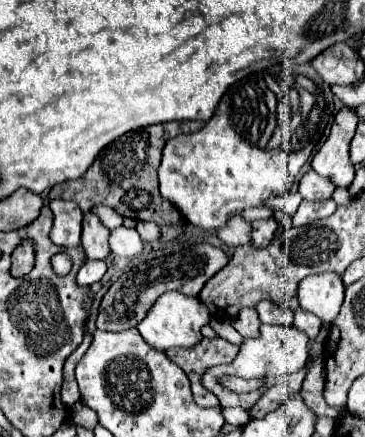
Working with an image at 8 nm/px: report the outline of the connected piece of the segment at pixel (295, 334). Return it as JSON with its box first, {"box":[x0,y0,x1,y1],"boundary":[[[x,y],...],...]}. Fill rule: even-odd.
{"box":[202,325,310,409],"boundary":[[[262,325],[260,327],[260,337],[256,339],[244,339],[244,343],[240,345],[240,353],[236,355],[236,359],[228,365],[220,365],[220,367],[212,367],[204,373],[202,383],[208,391],[212,391],[218,399],[222,407],[244,407],[244,409],[252,409],[256,405],[256,401],[262,397],[264,391],[268,391],[270,387],[274,387],[276,383],[280,383],[286,375],[296,373],[304,367],[304,363],[308,361],[308,345],[310,339],[308,335],[304,335],[302,331],[296,331],[296,327],[276,327],[276,325]],[[222,375],[236,375],[236,377],[244,377],[244,379],[252,379],[252,377],[264,377],[264,387],[252,391],[252,393],[234,393],[226,387],[220,385],[220,377]]]}

